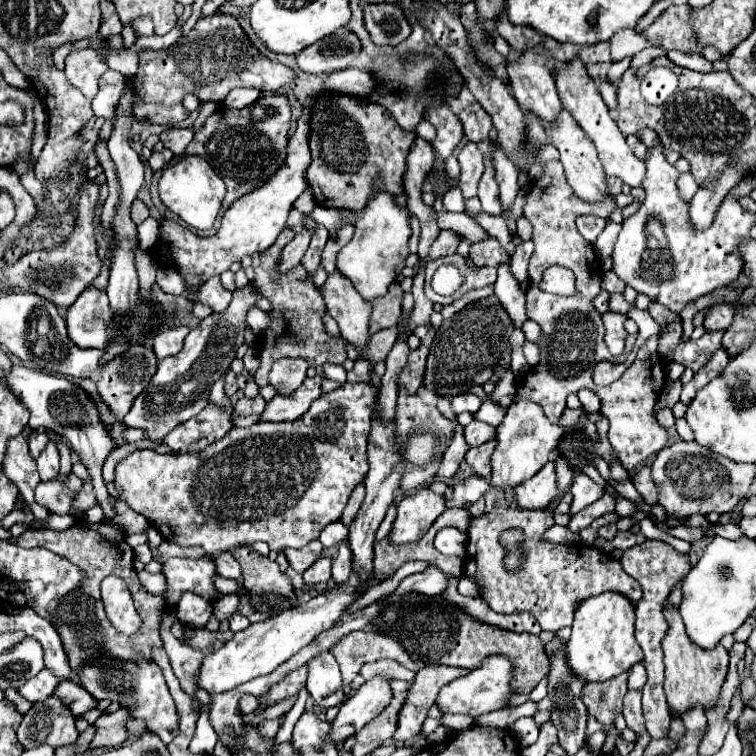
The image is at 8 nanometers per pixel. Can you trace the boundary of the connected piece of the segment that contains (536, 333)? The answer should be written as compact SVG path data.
M527 320L522 327L525 338L533 343L537 343L542 335L540 326L532 320Z

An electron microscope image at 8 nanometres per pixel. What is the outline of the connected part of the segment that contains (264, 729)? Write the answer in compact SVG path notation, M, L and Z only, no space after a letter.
M283 715L279 717L279 719L267 719L267 721L263 721L257 729L259 729L259 735L263 737L263 739L273 739L275 737L275 733L279 731L279 723L283 721Z

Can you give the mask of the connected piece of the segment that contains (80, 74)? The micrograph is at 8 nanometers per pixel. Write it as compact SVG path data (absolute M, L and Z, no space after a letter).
M83 49L69 53L65 59L65 73L69 83L81 89L87 99L93 99L97 95L97 81L107 71L103 57L105 53L97 53L95 49Z

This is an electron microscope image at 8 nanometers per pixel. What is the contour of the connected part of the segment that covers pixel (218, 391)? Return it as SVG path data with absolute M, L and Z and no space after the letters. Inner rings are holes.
M221 375L221 379L211 387L211 403L223 403L223 407L227 407L227 411L231 413L233 407L229 403L229 397L223 393L223 385L225 385L225 375Z

